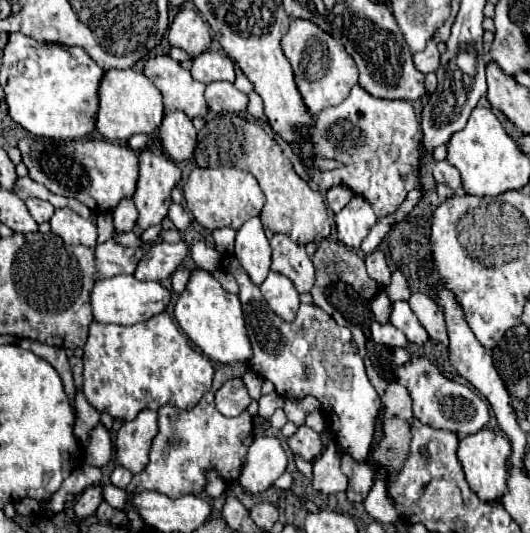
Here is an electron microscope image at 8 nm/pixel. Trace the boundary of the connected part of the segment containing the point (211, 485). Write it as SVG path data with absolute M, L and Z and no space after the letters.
M209 469L207 471L207 475L205 475L205 479L207 479L207 485L205 485L205 493L209 495L209 497L219 497L219 495L223 495L223 491L225 491L225 481L221 479L221 475L215 471L215 469Z

